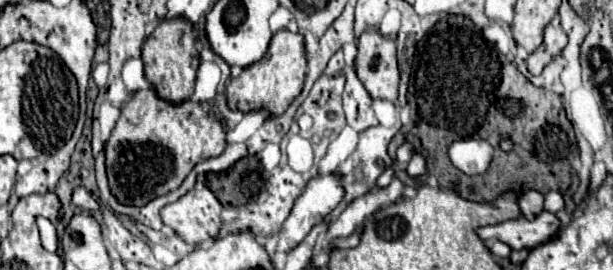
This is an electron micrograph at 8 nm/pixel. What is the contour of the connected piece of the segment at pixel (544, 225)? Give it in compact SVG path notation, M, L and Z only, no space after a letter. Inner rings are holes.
M542 211L534 221L528 219L510 219L498 225L480 227L478 235L482 241L488 241L492 237L508 243L512 249L534 249L550 239L554 239L560 231L560 221L554 213Z

